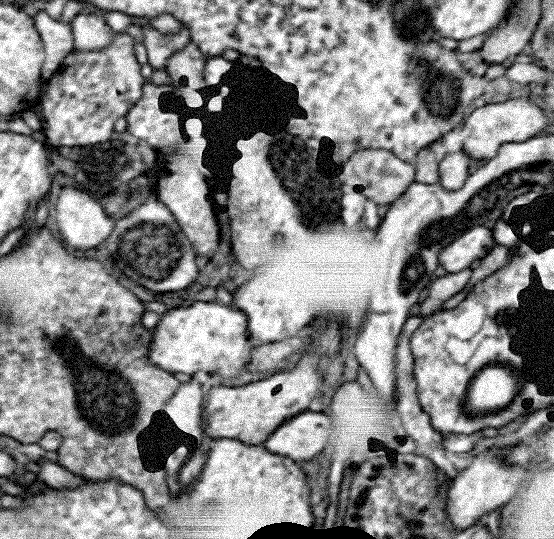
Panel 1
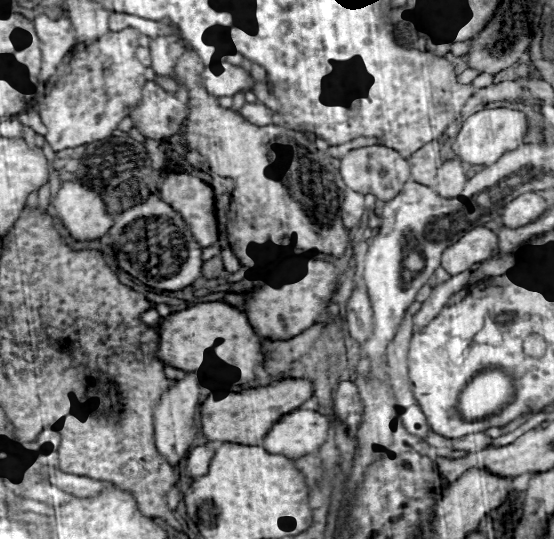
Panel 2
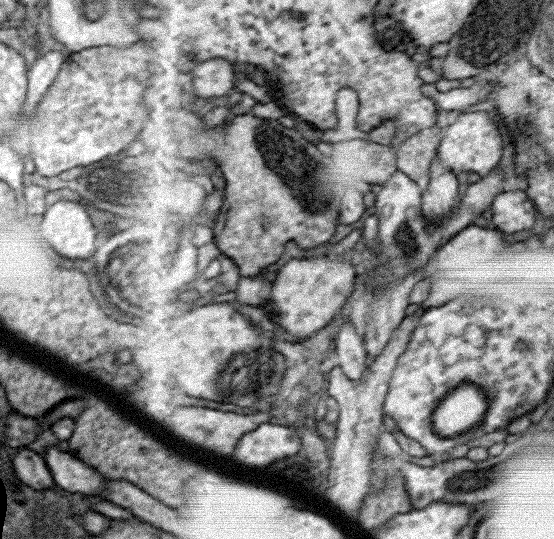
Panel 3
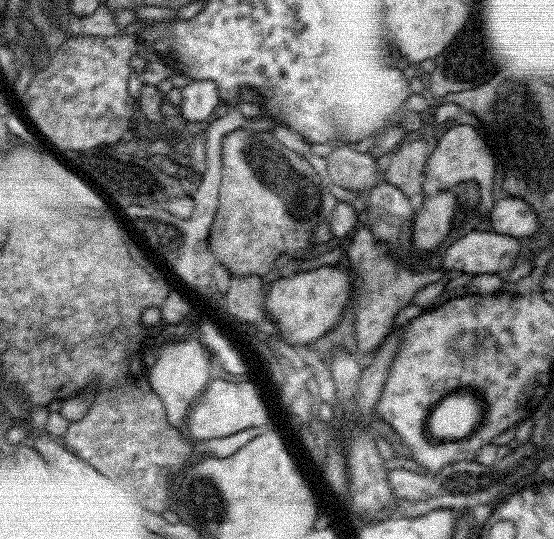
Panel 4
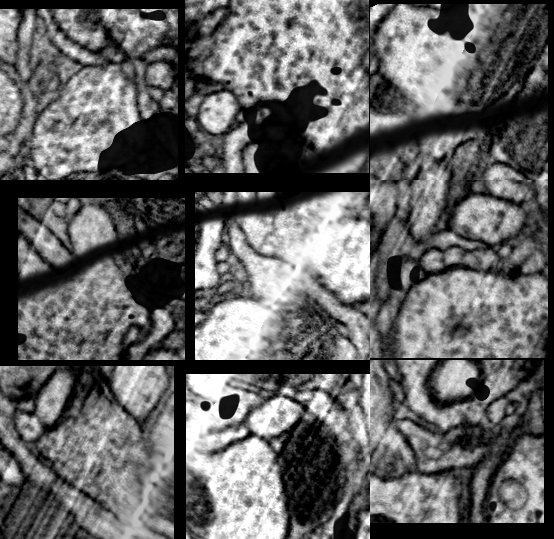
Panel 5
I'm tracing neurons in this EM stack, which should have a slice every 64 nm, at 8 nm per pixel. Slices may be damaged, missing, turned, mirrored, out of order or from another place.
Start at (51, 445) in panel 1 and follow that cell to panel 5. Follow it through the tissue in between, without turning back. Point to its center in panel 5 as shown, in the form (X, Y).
(30, 427)

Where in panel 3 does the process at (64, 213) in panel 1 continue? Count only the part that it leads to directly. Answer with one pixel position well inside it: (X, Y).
(67, 226)

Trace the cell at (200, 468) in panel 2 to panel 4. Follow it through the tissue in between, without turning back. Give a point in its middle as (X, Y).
(227, 447)

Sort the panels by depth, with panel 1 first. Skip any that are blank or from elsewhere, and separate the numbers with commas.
1, 2, 3, 4, 5

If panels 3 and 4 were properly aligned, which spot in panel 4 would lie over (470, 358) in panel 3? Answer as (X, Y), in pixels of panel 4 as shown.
(475, 358)

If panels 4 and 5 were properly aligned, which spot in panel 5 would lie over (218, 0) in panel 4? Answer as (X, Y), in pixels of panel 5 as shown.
(233, 7)

